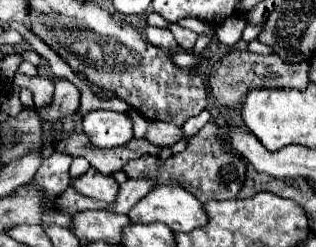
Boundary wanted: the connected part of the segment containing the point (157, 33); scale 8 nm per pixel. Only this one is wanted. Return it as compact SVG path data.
M145 27L145 35L147 35L147 41L151 45L155 45L155 47L161 47L161 49L167 49L167 51L175 51L177 49L177 41L173 39L169 29Z

